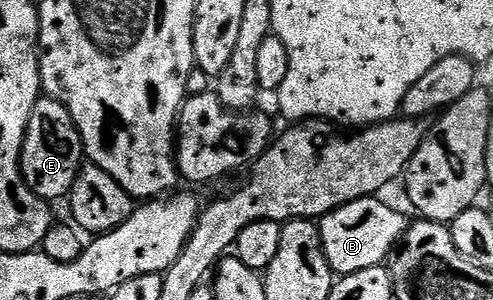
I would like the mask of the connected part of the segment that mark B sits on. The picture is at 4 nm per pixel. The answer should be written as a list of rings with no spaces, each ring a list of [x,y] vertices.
[[[379,197],[358,199],[318,220],[325,257],[336,276],[342,277],[349,273],[357,273],[361,269],[386,264],[393,248],[402,240],[408,229],[409,219],[381,200]]]

